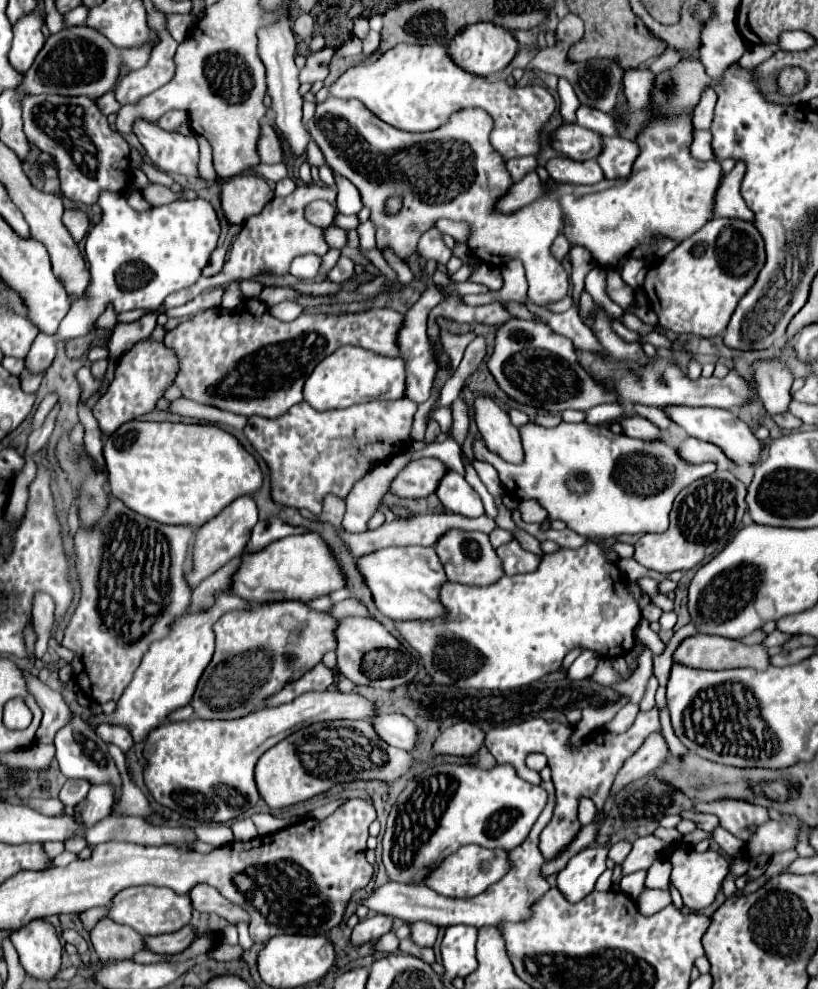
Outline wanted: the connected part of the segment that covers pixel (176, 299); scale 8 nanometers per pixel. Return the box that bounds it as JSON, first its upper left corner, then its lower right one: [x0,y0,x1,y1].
[164,185,336,309]

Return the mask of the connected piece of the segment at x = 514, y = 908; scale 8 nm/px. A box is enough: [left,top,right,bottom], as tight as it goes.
[362,803,552,927]

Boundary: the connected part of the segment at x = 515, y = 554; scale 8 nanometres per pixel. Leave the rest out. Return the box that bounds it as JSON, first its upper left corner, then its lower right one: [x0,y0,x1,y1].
[496,541,540,575]

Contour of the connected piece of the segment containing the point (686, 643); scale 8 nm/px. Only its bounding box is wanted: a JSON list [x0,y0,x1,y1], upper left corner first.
[674,635,770,669]

